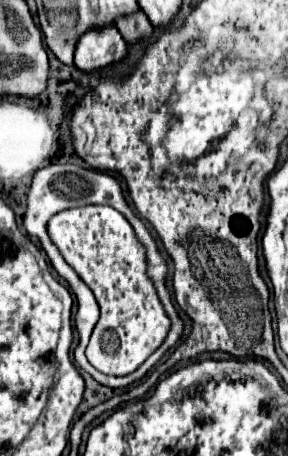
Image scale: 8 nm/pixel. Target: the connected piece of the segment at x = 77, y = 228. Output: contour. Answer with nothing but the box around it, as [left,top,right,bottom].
[48,206,170,376]

